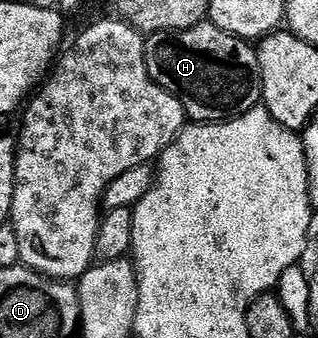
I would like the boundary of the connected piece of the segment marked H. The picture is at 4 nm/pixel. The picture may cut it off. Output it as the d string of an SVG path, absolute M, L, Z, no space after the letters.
M206 20L186 30L148 35L145 59L151 80L171 92L183 104L186 119L194 123L228 122L251 112L262 101L256 49L246 39L223 32L214 22Z

